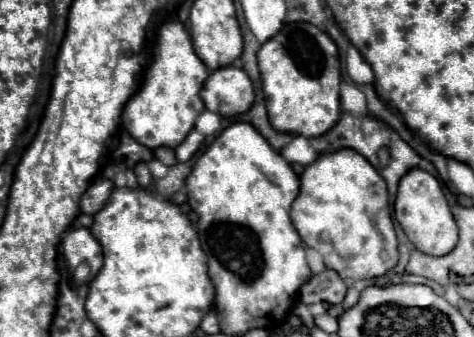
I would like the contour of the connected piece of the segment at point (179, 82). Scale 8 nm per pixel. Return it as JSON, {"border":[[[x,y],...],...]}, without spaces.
{"border":[[[174,19],[160,25],[154,45],[154,57],[150,67],[146,69],[142,89],[126,103],[122,111],[122,123],[126,131],[148,149],[176,149],[194,129],[198,115],[206,111],[198,95],[206,77],[208,69],[194,53],[190,33],[186,31],[186,27]]]}

